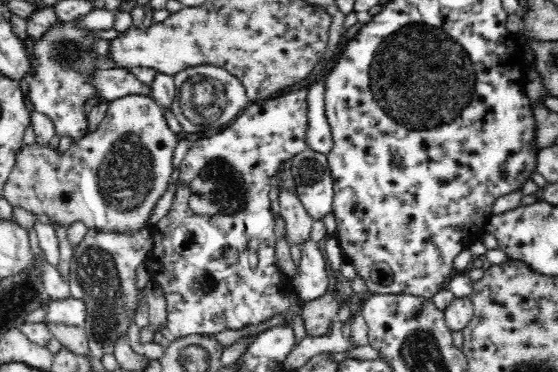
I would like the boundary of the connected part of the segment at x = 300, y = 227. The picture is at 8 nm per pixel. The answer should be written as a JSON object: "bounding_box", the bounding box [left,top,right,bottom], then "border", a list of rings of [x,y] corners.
{"bounding_box":[278,186,314,244],"border":[[[278,186],[280,217],[286,223],[286,237],[291,244],[297,244],[310,237],[310,229],[314,219],[307,214],[301,201],[289,189]]]}

